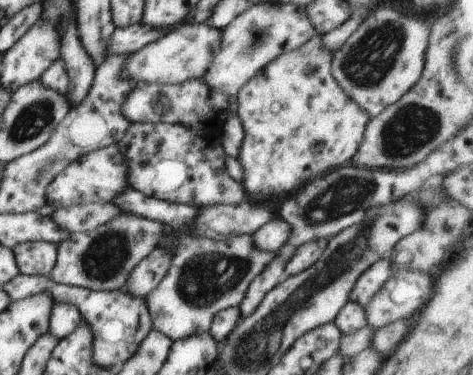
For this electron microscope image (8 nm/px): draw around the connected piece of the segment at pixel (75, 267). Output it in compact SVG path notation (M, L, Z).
M125 212L91 232L72 233L66 242L57 246L57 264L49 278L60 285L94 291L119 290L131 271L155 248L159 231L166 230L149 219Z

